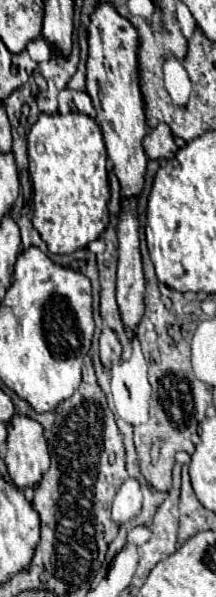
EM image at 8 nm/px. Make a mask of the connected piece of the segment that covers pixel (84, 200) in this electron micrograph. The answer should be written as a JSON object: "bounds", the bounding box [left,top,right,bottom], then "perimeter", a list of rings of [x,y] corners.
{"bounds":[29,112,109,254],"perimeter":[[[69,112],[67,116],[61,114],[41,114],[39,120],[33,124],[31,132],[29,132],[29,172],[31,172],[31,180],[33,180],[33,202],[35,202],[35,210],[33,210],[33,226],[39,232],[39,236],[43,238],[43,242],[47,244],[49,252],[53,254],[73,254],[79,248],[85,248],[89,242],[97,240],[101,236],[101,232],[107,228],[109,224],[109,210],[107,210],[107,202],[109,202],[109,182],[107,182],[107,150],[105,150],[105,142],[103,142],[103,134],[101,128],[95,124],[93,118],[89,118],[87,114],[79,114],[79,112]]]}

